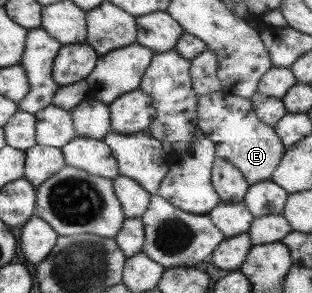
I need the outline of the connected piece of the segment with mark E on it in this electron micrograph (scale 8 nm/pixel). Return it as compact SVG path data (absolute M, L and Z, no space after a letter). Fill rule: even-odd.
M221 91L205 94L197 99L195 124L204 135L204 139L209 139L214 144L215 157L224 159L237 168L248 186L270 180L285 149L273 128L256 118L250 100L231 94L222 94Z

